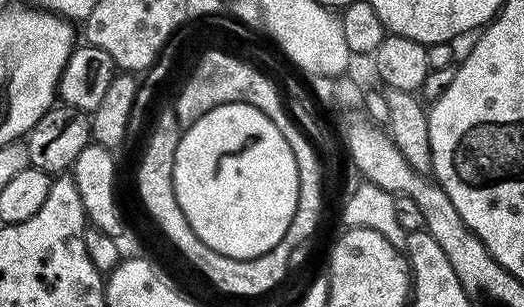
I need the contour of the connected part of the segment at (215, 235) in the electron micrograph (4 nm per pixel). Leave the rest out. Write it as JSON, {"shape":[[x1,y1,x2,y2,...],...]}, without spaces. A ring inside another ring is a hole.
{"shape":[[243,103,215,107,204,113,198,121,192,122,182,132,181,142,175,151,173,182,175,183,175,195,179,199,179,207,187,219,187,223,191,223,195,235,199,235,199,239,203,239,203,243,207,243,207,247,211,247,219,255,234,257,240,261,271,251,271,247,275,247,275,243,279,243,279,239,283,239,283,235,295,215,295,207,299,199,299,171,295,167,295,155,291,151,291,143,287,143,287,139,283,139,283,131,279,131,279,127,275,127,275,123,271,123,271,119,267,119,267,115,263,115,263,111]]}

